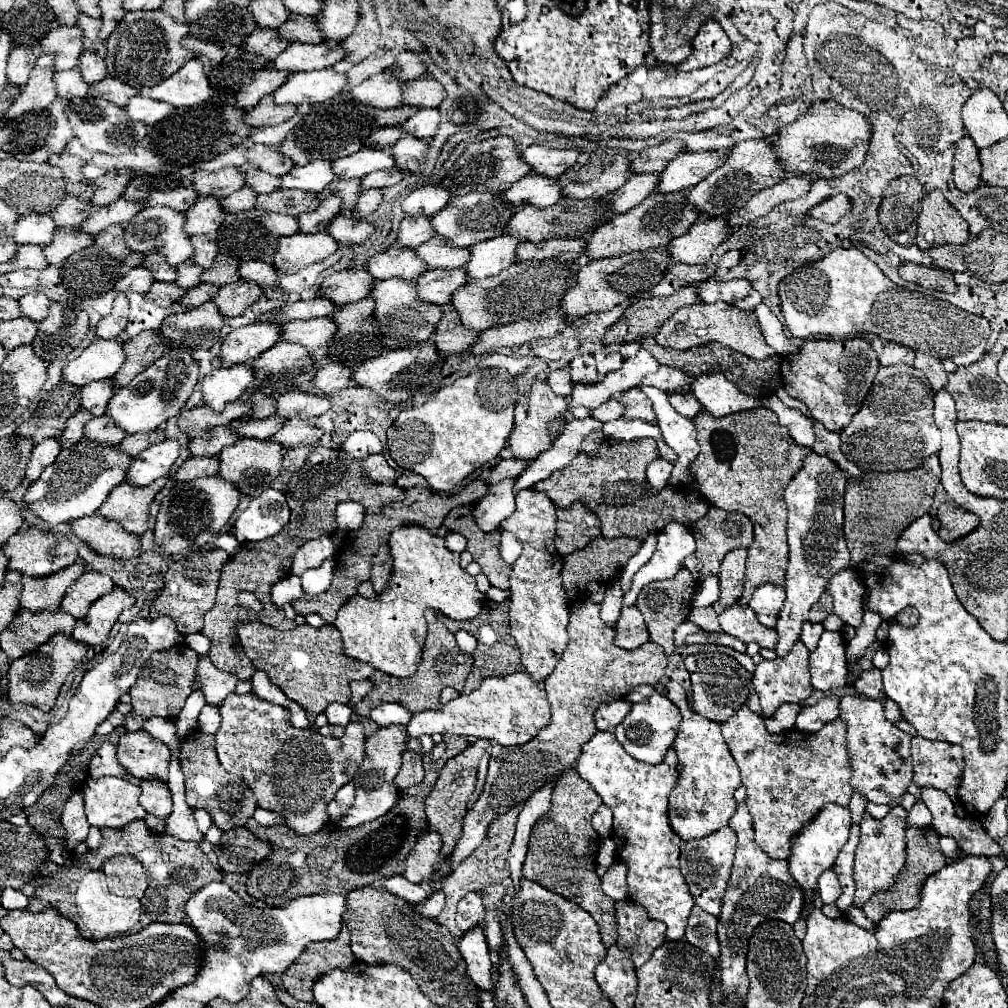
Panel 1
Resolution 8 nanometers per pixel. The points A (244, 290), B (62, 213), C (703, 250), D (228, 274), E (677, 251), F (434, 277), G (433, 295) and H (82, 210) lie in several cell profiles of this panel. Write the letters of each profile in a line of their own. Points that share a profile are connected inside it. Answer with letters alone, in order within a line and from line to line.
A
B H
C E
D
F G

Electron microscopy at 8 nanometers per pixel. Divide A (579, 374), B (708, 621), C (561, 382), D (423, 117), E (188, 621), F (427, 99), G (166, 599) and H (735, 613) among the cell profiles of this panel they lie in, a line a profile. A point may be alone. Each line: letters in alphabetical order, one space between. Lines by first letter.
A
B
C
D
E G
F
H

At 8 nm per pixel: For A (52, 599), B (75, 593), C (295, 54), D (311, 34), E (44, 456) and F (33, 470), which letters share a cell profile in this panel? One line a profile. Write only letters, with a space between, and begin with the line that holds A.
A
B
C
D
E F

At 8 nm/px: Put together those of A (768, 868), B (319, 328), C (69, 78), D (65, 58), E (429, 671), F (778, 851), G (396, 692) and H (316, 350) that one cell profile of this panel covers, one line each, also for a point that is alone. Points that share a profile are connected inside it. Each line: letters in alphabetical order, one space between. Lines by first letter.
A
B H
C
D
E G
F

